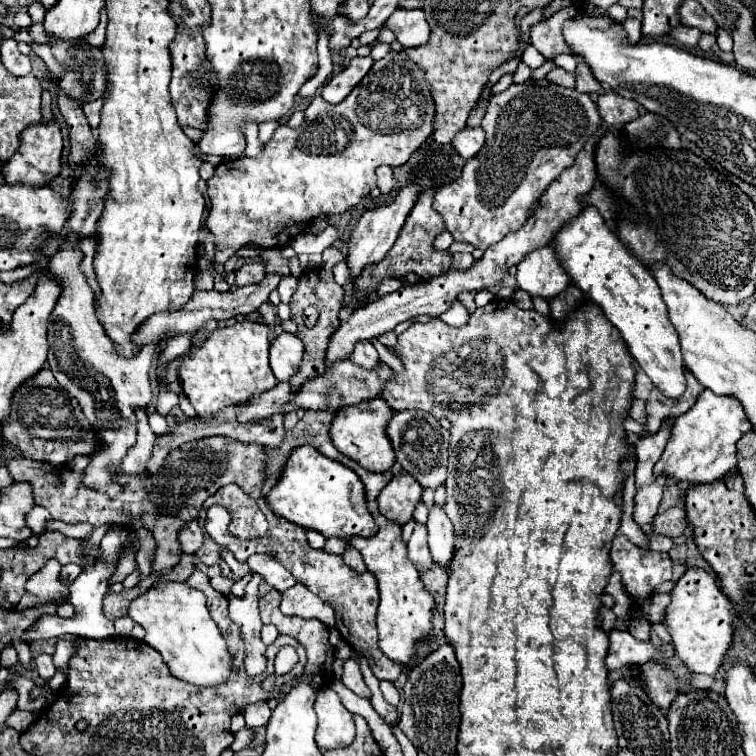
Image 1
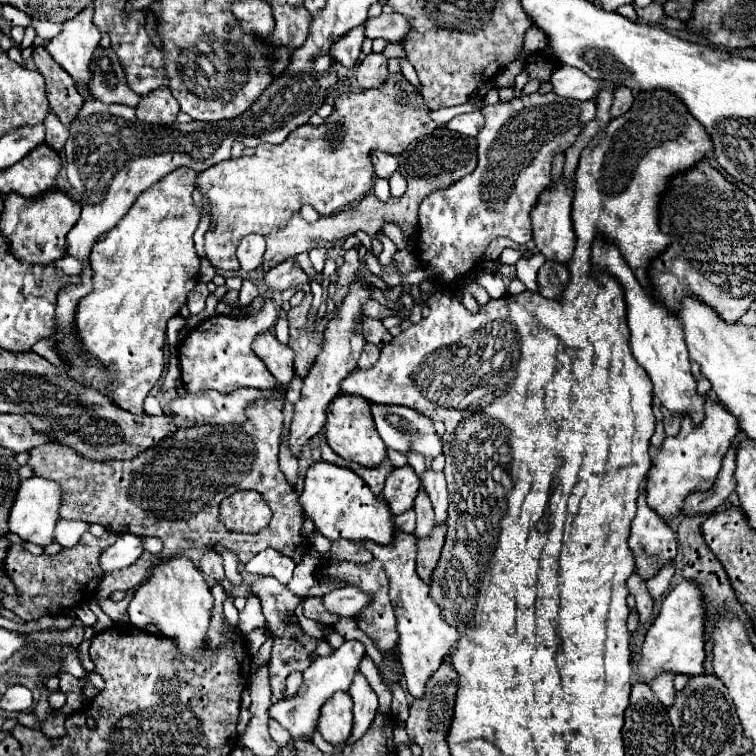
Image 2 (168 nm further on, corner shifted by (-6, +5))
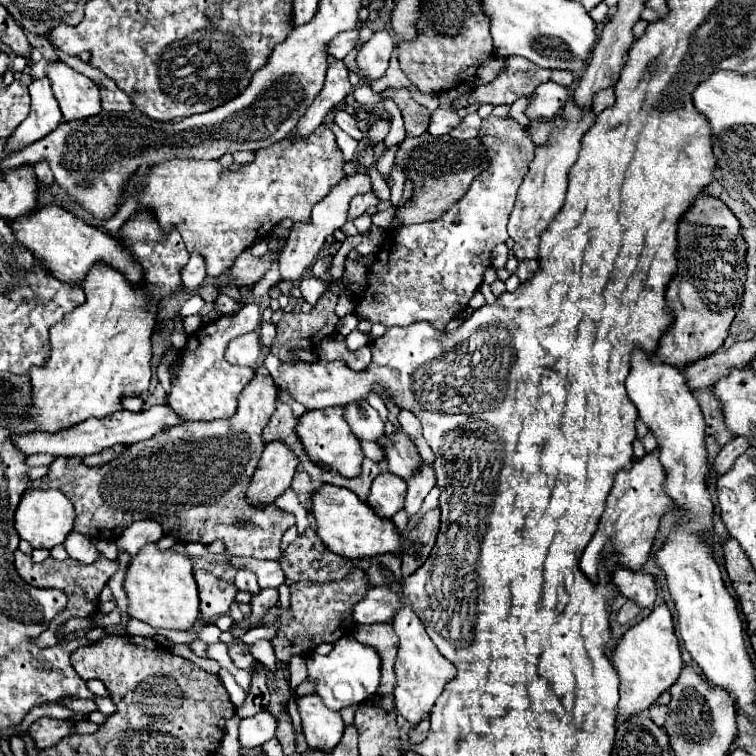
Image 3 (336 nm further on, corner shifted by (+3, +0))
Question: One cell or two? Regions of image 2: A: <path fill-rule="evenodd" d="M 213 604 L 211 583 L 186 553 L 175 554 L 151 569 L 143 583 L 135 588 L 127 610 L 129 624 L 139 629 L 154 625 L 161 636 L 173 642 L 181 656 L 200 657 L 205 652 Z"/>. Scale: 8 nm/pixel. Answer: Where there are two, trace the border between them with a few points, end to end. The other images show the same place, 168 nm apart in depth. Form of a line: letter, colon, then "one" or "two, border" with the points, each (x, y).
A: one

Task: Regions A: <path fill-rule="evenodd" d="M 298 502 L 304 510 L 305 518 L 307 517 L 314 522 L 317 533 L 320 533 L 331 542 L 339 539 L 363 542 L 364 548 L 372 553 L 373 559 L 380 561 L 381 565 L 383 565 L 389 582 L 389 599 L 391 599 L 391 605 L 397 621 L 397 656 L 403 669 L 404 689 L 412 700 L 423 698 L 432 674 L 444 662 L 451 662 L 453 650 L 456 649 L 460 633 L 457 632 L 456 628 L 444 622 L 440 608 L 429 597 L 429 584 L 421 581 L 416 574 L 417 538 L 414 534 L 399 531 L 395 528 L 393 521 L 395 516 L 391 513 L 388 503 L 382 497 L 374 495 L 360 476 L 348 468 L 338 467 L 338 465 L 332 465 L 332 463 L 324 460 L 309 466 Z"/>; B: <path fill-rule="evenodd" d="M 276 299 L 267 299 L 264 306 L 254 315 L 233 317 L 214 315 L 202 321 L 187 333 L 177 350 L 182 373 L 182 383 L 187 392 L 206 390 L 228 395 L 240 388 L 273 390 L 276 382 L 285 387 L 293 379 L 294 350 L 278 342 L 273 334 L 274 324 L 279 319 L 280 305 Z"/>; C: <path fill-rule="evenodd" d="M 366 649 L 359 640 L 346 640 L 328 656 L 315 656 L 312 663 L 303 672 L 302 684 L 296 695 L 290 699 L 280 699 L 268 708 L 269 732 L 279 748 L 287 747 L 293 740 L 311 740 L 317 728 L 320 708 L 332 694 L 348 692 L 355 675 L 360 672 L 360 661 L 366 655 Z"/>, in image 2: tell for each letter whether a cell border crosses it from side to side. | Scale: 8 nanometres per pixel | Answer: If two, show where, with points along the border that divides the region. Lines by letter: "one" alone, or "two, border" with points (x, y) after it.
A: two, border (396, 529), (390, 544), (378, 544), (367, 539), (363, 542)
B: two, border (272, 330), (268, 329), (260, 332), (252, 341), (251, 350), (263, 362), (276, 381)
C: two, border (269, 720), (274, 718), (289, 732), (292, 740)

